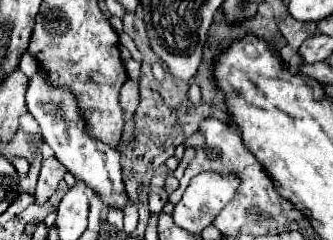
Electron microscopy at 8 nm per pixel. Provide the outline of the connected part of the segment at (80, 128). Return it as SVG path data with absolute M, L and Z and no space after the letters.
M39 67L27 85L27 109L41 125L43 141L53 149L55 157L67 167L67 171L75 179L87 183L103 199L105 205L115 205L123 209L123 205L127 203L127 195L121 179L121 153L119 149L113 149L107 143L101 143L99 139L89 135L87 121L77 105L75 93L65 85L55 87L47 73Z

